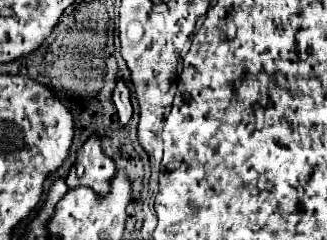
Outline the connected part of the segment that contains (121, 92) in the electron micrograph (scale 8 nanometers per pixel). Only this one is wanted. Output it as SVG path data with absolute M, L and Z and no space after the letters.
M117 79L115 91L113 91L113 103L115 103L115 109L117 109L117 117L119 117L119 127L125 129L131 115L133 115L133 107L131 107L131 101L129 101L129 87L123 79Z

